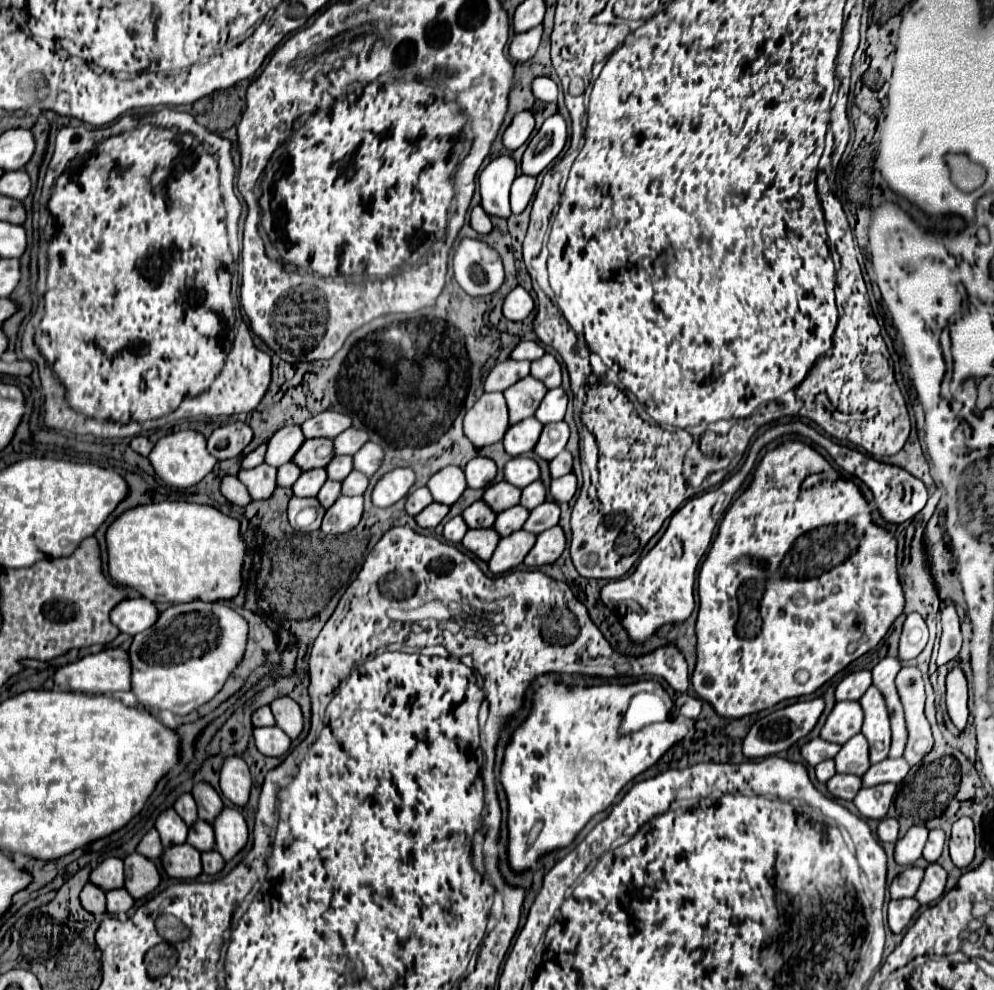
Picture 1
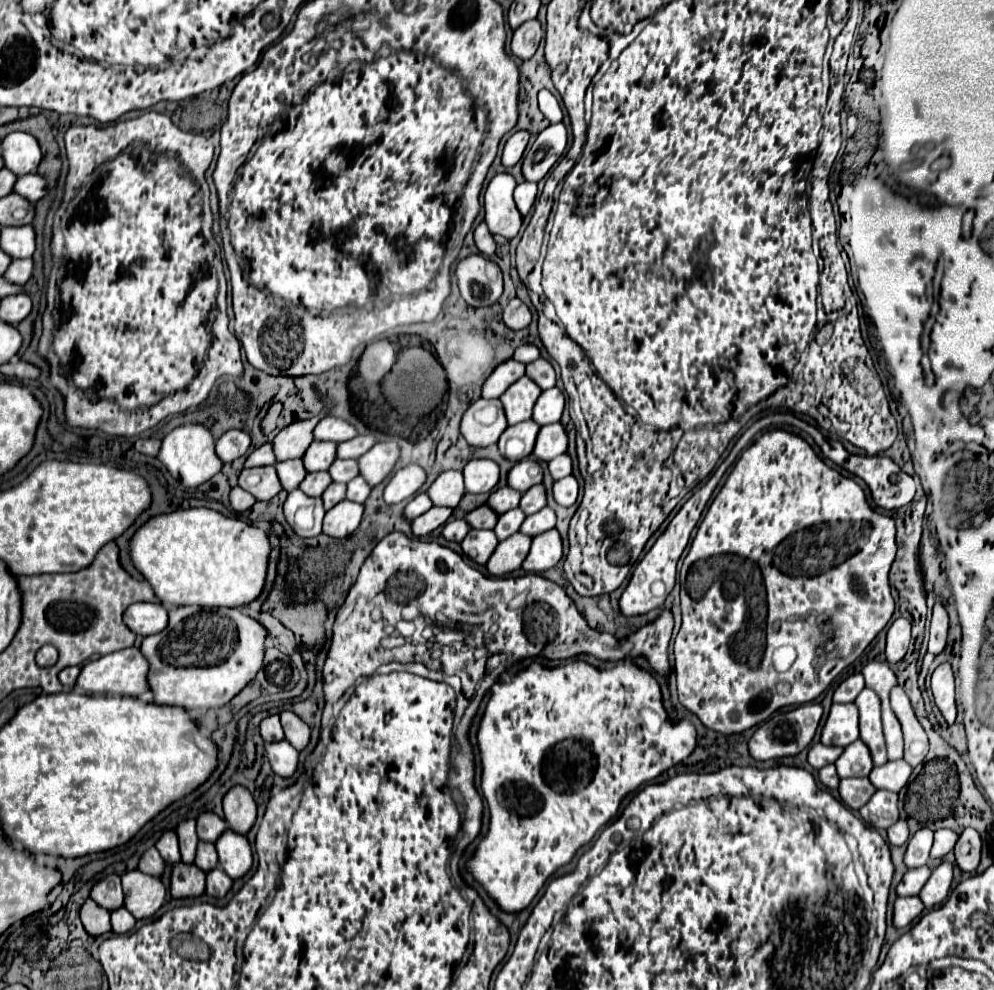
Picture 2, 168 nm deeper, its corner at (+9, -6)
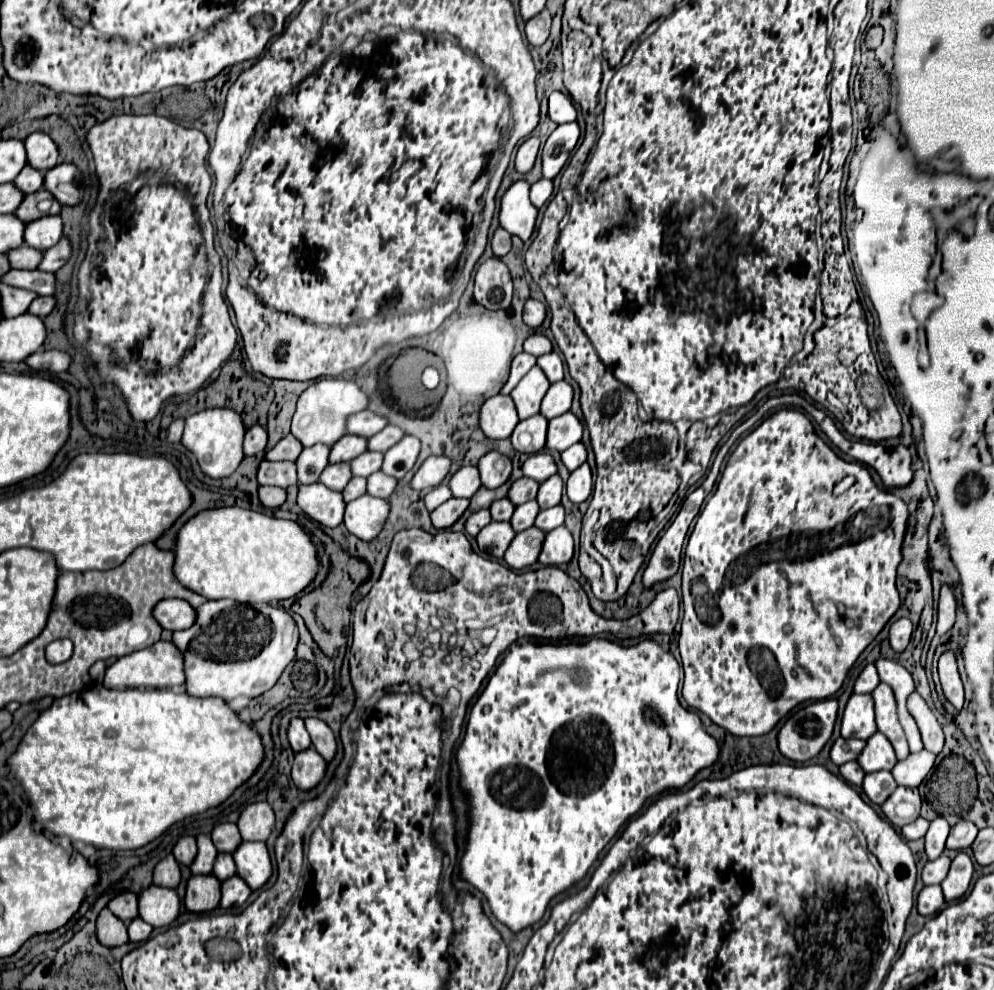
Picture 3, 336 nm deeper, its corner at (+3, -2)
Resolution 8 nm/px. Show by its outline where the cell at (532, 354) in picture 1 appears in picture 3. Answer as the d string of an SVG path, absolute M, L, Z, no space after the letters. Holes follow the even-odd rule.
M533 334L533 336L529 336L529 338L525 340L523 348L525 348L525 352L529 352L529 354L533 354L533 356L543 356L543 354L549 354L549 352L553 350L551 340L549 340L547 336L543 336L543 334Z

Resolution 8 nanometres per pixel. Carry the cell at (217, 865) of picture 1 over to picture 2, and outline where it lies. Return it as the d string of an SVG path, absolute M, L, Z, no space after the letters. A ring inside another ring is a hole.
M213 868L207 872L207 888L205 892L211 896L225 896L227 890L231 888L233 880L221 870L221 868Z

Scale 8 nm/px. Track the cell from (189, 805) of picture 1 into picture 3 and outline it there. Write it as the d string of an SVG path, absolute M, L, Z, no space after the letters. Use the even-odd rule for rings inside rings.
M205 834L197 836L197 846L199 846L199 852L197 852L195 862L191 864L191 872L207 876L207 874L213 872L213 864L215 864L215 858L217 858L217 848L213 846L211 838L205 836Z

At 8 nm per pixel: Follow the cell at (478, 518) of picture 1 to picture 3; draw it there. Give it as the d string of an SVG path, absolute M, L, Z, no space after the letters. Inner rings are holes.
M501 498L501 500L495 500L489 510L491 510L493 520L511 520L511 516L515 512L515 506L511 504L509 498Z

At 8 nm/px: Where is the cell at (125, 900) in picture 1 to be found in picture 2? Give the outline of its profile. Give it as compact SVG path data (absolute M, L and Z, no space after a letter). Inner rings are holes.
M125 906L111 910L111 928L115 934L125 934L135 926L135 918L129 914Z

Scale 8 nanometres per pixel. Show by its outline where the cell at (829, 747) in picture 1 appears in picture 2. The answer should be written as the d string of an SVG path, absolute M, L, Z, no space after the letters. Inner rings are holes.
M815 744L809 748L809 754L807 754L807 762L813 766L813 768L823 768L827 764L833 764L839 754L843 750L839 746L823 746L823 744Z

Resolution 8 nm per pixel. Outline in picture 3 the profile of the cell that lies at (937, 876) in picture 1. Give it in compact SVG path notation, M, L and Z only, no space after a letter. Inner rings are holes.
M959 852L953 858L949 876L941 884L945 900L951 902L951 900L961 898L967 892L967 888L971 884L971 878L973 878L973 862L971 862L971 858L965 852Z

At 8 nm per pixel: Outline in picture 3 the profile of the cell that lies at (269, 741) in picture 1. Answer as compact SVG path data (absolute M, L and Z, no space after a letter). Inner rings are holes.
M309 748L295 756L291 776L299 790L309 792L325 778L325 770L327 770L327 762L323 760L323 756L317 750Z

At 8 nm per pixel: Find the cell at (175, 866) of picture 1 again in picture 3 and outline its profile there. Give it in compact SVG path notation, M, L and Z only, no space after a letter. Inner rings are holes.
M191 876L187 882L185 906L191 912L211 912L221 902L221 882L215 876Z

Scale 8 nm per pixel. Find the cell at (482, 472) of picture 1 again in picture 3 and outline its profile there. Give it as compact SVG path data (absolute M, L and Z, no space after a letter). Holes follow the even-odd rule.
M487 452L479 460L477 468L479 468L479 474L481 474L483 486L499 488L501 484L505 484L509 480L513 464L511 464L511 458L503 456L501 452Z

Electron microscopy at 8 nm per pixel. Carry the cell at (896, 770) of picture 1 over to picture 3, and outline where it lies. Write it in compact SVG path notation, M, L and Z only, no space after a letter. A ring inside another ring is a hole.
M921 750L917 754L909 754L909 758L897 762L897 766L891 772L893 772L897 784L901 784L901 786L919 786L927 778L927 774L933 770L935 758L937 758L937 754L933 754L929 750Z

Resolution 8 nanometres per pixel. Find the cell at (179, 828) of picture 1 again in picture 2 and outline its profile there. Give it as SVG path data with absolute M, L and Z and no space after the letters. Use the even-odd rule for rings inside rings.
M173 830L163 832L155 846L157 846L161 858L163 858L167 864L177 864L177 862L181 862L181 856L179 856L179 844L177 844L177 834L175 834Z

